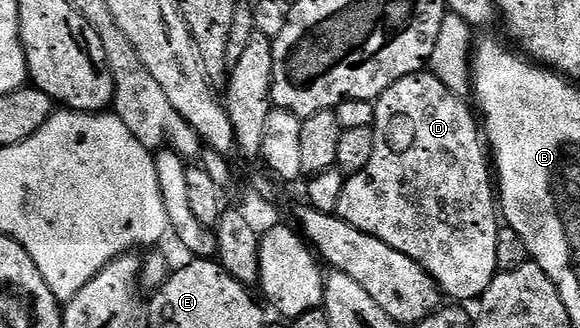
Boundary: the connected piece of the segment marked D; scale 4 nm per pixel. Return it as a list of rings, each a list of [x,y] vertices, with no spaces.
[[[431,70],[409,74],[405,78],[393,82],[393,86],[389,86],[389,90],[381,93],[379,99],[374,101],[375,145],[373,146],[373,158],[369,158],[369,166],[365,166],[365,170],[347,177],[337,213],[342,220],[349,222],[349,226],[353,226],[357,230],[385,242],[385,246],[393,246],[393,250],[401,250],[401,254],[413,258],[413,262],[420,264],[439,283],[439,289],[444,297],[451,299],[452,296],[455,299],[452,301],[455,302],[478,301],[489,290],[496,272],[499,271],[497,266],[497,234],[501,227],[501,212],[497,207],[497,184],[493,179],[493,164],[489,159],[489,148],[485,143],[485,136],[481,131],[481,124],[476,113],[473,108],[473,113],[471,113],[470,106],[461,97],[459,92],[449,90],[449,86],[445,82],[441,82]]]

